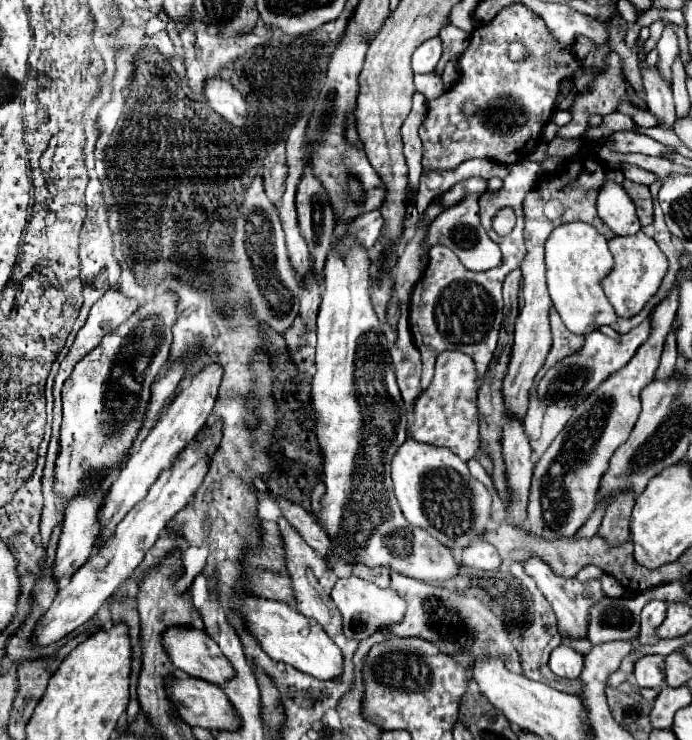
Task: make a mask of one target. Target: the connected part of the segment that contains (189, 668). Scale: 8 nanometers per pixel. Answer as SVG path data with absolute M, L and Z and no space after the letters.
M169 629L163 635L163 643L171 653L173 665L191 677L223 685L235 675L219 645L199 629Z

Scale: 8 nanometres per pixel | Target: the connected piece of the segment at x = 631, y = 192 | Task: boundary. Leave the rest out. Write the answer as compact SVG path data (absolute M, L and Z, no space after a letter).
M629 179L623 181L623 189L627 191L627 195L633 199L635 207L637 207L637 215L641 219L641 225L653 225L653 201L651 201L651 193L649 187L633 183Z

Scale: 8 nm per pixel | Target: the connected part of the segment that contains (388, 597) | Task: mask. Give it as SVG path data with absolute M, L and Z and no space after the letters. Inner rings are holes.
M355 575L347 577L347 579L339 579L333 587L333 601L337 605L337 609L341 611L341 617L343 617L343 631L347 637L351 639L367 639L369 635L389 627L389 625L395 625L395 623L401 623L403 617L405 617L405 601L397 595L397 591L393 589L381 589L377 587L375 583L369 583L369 581L363 581ZM353 619L361 619L361 625L359 627L353 627L351 621Z

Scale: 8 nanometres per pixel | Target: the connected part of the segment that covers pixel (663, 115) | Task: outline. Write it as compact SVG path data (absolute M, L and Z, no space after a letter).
M637 41L637 57L639 57L639 69L643 77L643 89L645 89L645 103L651 113L655 113L661 119L661 129L673 129L675 123L675 107L673 107L673 95L671 85L663 79L659 69L655 65L647 65L647 49L641 41Z

